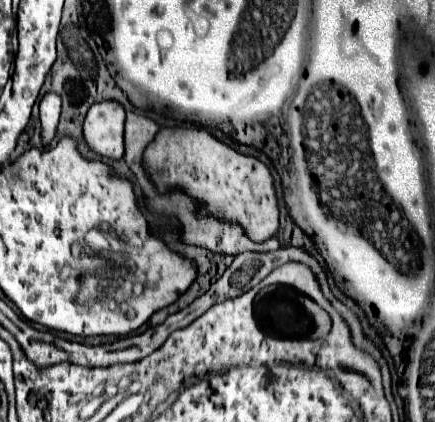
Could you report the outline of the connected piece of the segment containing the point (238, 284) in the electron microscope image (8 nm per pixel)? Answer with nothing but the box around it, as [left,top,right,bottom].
[203,246,335,308]

